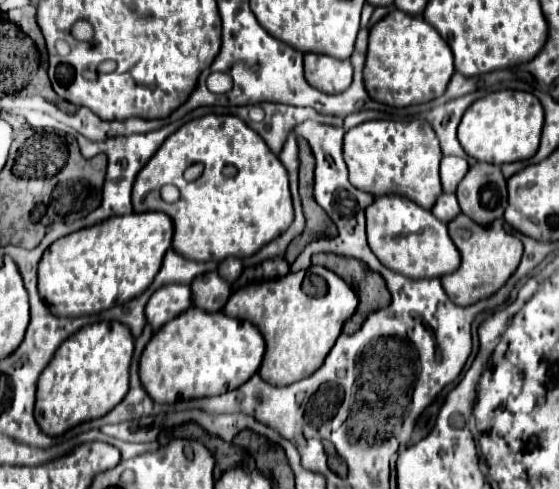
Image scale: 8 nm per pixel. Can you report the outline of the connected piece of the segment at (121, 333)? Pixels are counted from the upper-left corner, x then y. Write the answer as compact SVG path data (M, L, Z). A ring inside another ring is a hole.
M97 322L83 326L67 338L51 364L43 370L37 388L35 418L49 436L59 436L69 428L105 416L123 400L129 390L129 368L133 358L131 330L121 322Z

